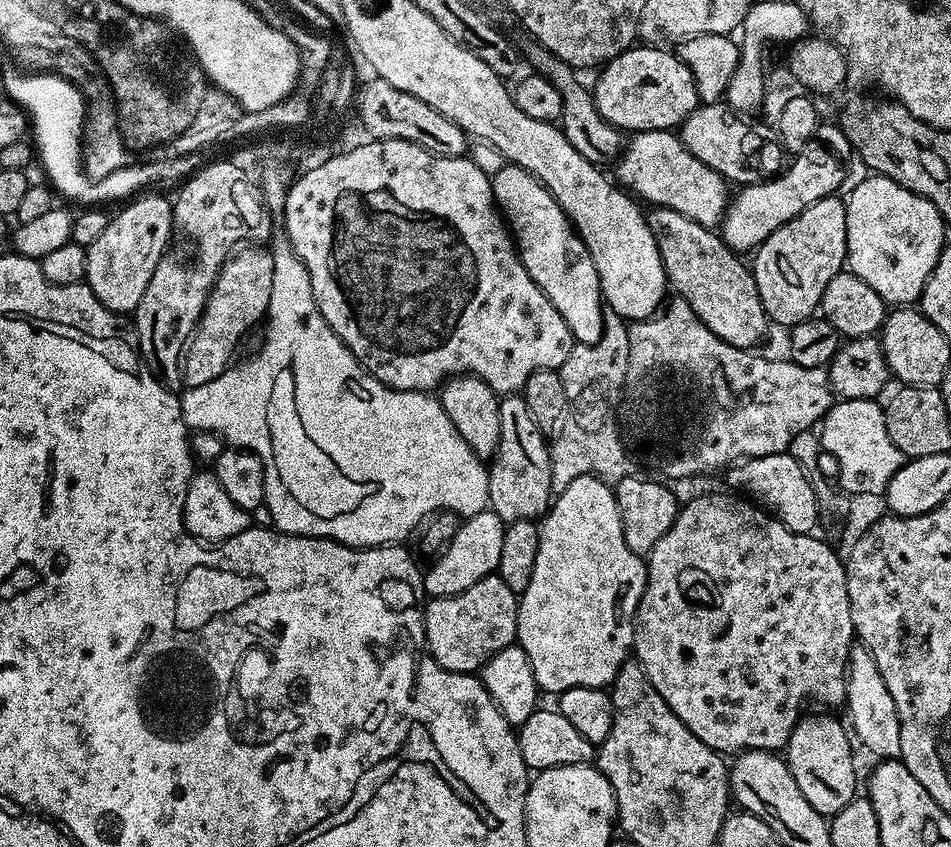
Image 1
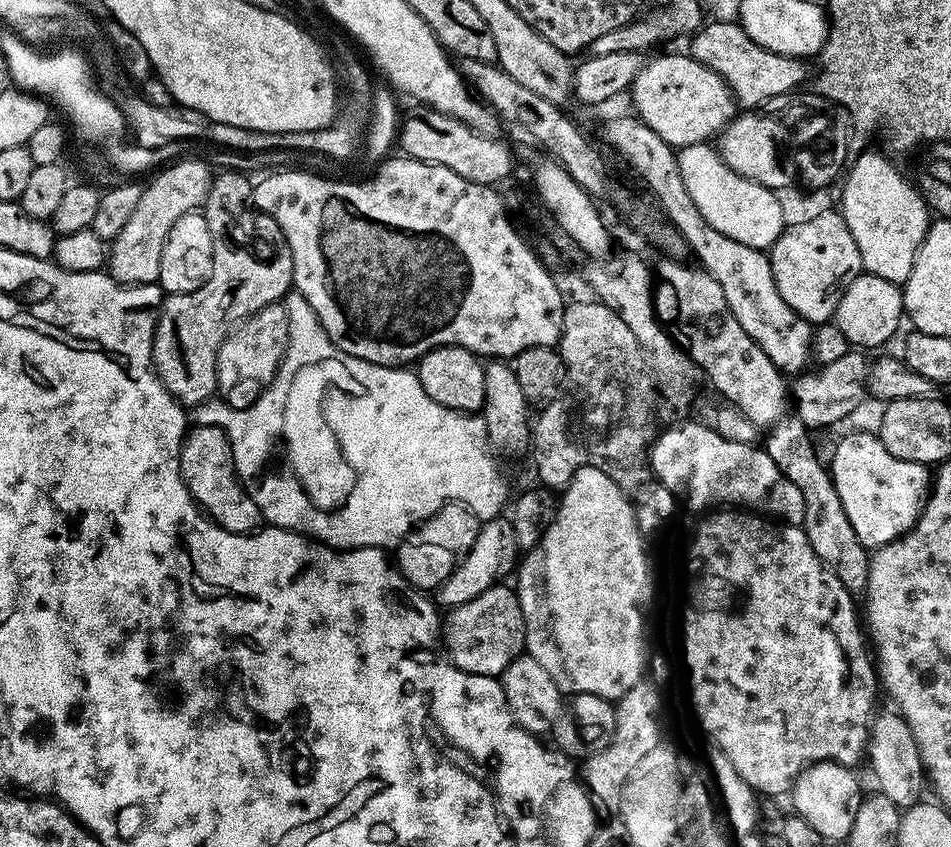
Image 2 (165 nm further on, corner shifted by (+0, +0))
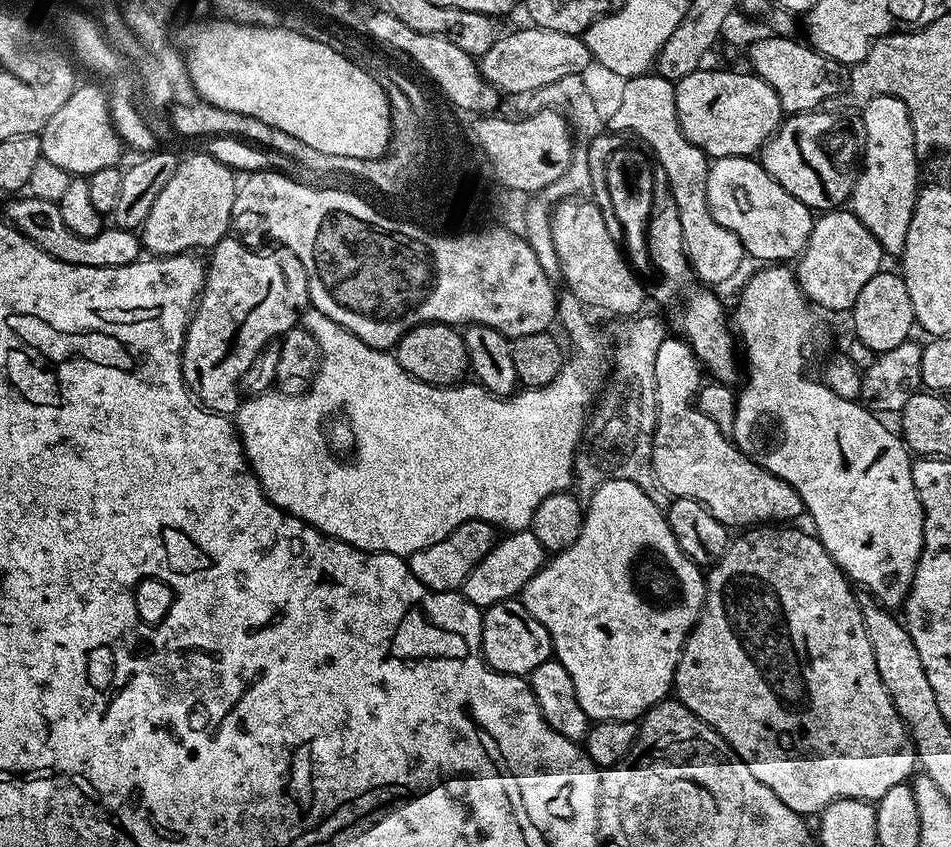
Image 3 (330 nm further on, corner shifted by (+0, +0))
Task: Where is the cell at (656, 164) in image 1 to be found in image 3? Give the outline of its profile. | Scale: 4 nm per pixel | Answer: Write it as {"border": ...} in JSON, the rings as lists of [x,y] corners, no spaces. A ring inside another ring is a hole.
{"border":[[[722,156],[708,165],[706,202],[714,222],[726,226],[742,242],[745,253],[760,262],[792,262],[804,251],[812,233],[813,209],[808,208],[794,194],[782,190],[770,174],[751,156]]]}

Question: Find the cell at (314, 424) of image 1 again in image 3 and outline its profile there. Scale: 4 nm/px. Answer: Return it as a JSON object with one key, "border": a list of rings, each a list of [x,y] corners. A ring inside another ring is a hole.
{"border":[[[561,295],[558,300],[558,324],[568,331],[570,355],[565,359],[558,378],[541,388],[524,388],[513,392],[511,396],[495,396],[493,392],[487,392],[475,382],[447,386],[422,382],[406,374],[406,370],[402,370],[391,351],[366,346],[362,338],[338,326],[334,318],[326,318],[322,310],[309,307],[302,317],[302,327],[314,334],[314,342],[318,342],[320,368],[312,379],[312,385],[301,396],[288,396],[279,390],[267,390],[249,395],[241,403],[234,414],[234,423],[240,442],[244,445],[244,456],[248,459],[248,465],[252,467],[252,473],[258,478],[264,496],[269,502],[281,508],[283,512],[290,513],[294,518],[314,526],[320,532],[333,536],[335,540],[346,542],[350,546],[362,549],[363,552],[389,552],[407,558],[426,546],[434,546],[434,542],[442,542],[446,534],[450,534],[467,520],[485,520],[505,533],[531,529],[534,510],[538,510],[538,505],[550,498],[550,494],[573,487],[572,459],[576,457],[576,447],[580,445],[580,438],[584,435],[584,425],[590,415],[590,409],[606,379],[606,348],[604,352],[604,344],[600,341],[595,326],[588,321],[587,314],[589,315],[577,296]]]}

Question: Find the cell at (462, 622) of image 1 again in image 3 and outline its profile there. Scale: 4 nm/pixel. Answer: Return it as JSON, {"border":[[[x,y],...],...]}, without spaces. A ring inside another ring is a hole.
{"border":[[[519,599],[492,604],[483,609],[482,615],[484,621],[480,648],[484,652],[484,661],[495,672],[527,677],[535,668],[542,666],[542,662],[553,659],[552,639],[546,626],[542,626],[542,622],[538,622],[538,618],[534,618],[534,614],[530,614],[530,610],[526,610]]]}

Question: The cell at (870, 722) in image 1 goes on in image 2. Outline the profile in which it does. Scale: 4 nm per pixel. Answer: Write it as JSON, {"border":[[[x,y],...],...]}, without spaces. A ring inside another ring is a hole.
{"border":[[[892,712],[877,715],[870,741],[870,761],[872,760],[872,772],[880,783],[879,791],[882,795],[890,798],[890,802],[894,802],[897,808],[907,810],[921,803],[923,796],[920,795],[924,792],[924,784],[926,788],[926,773],[913,731],[901,714]]]}

